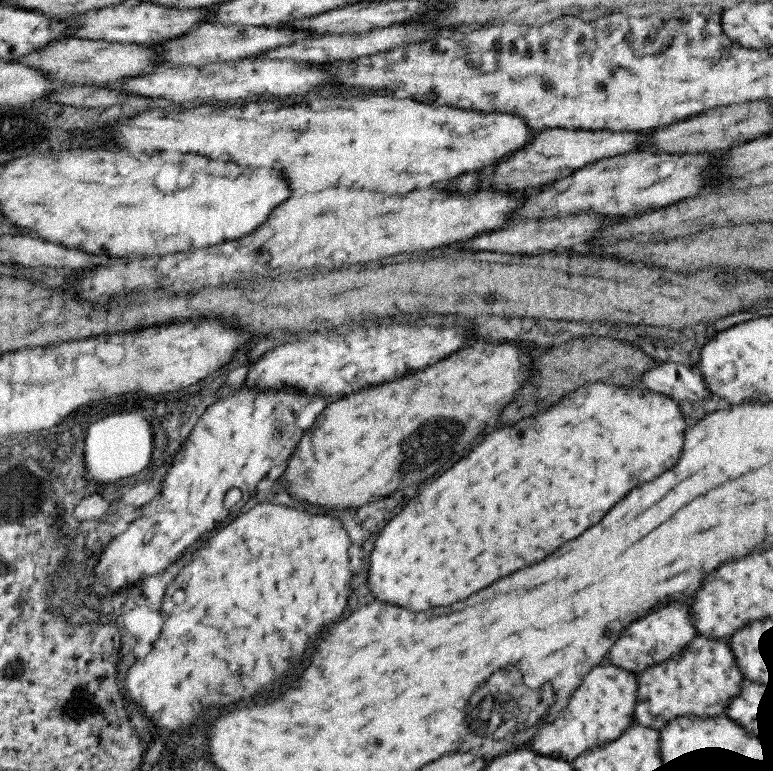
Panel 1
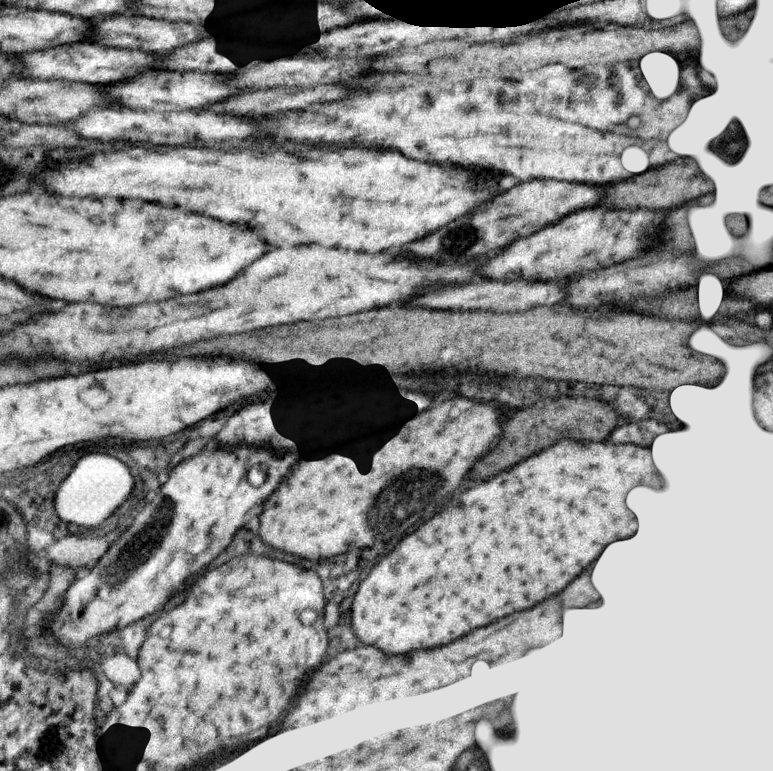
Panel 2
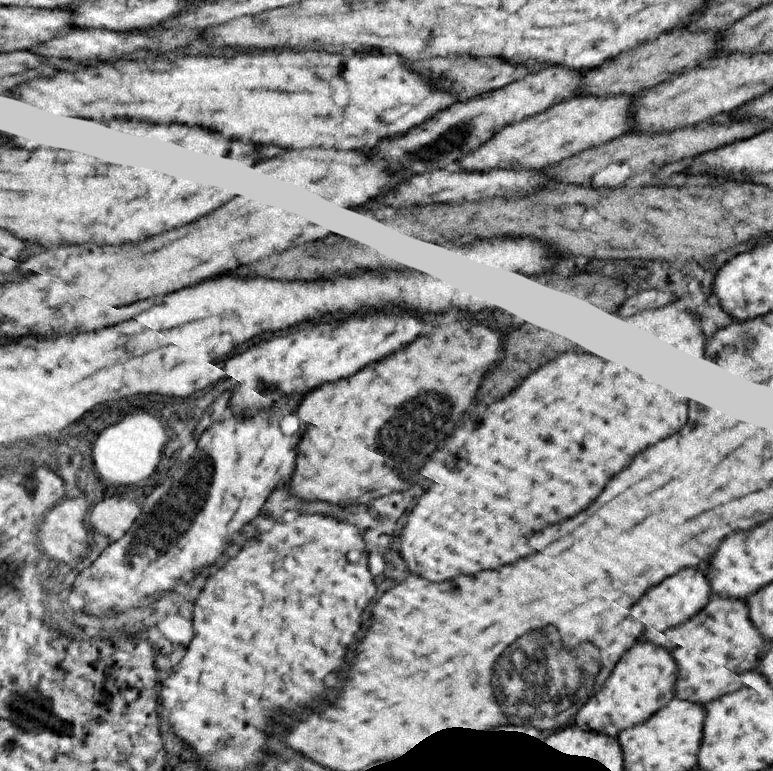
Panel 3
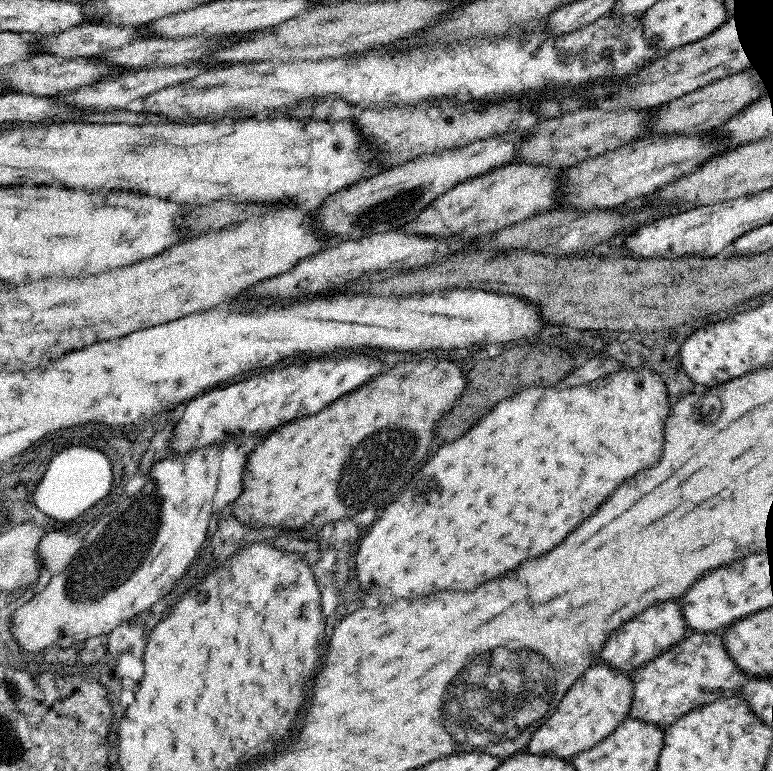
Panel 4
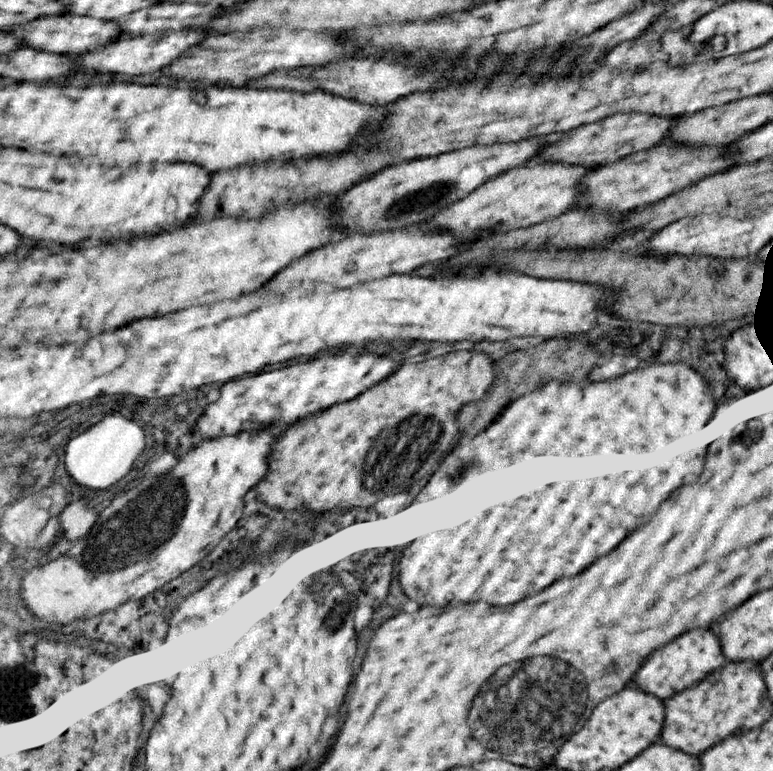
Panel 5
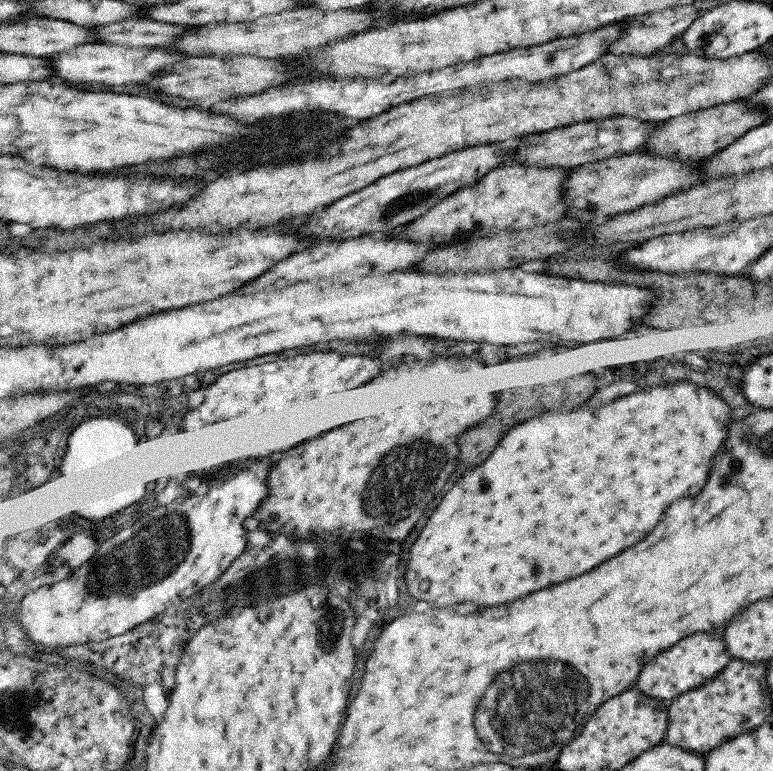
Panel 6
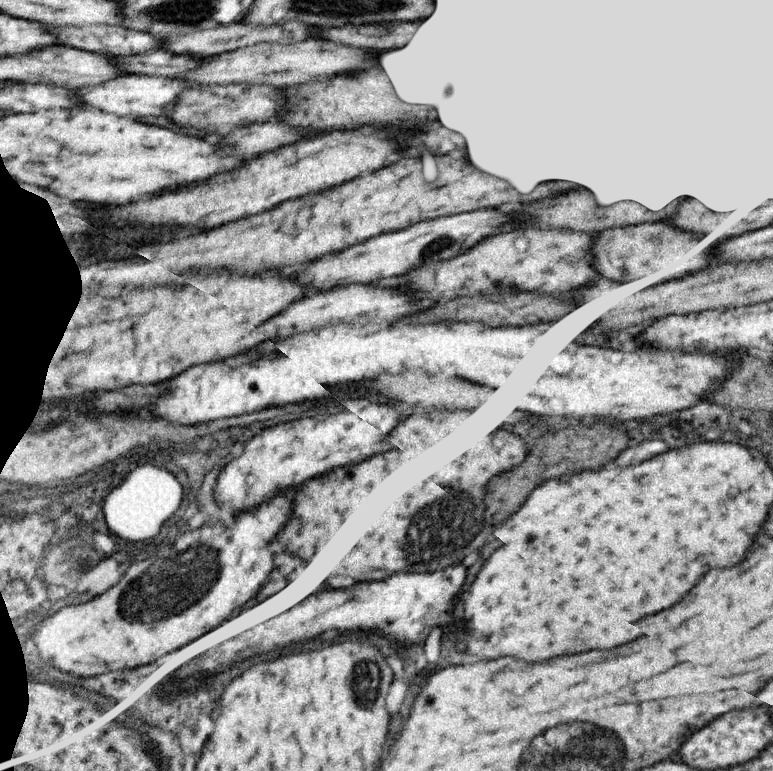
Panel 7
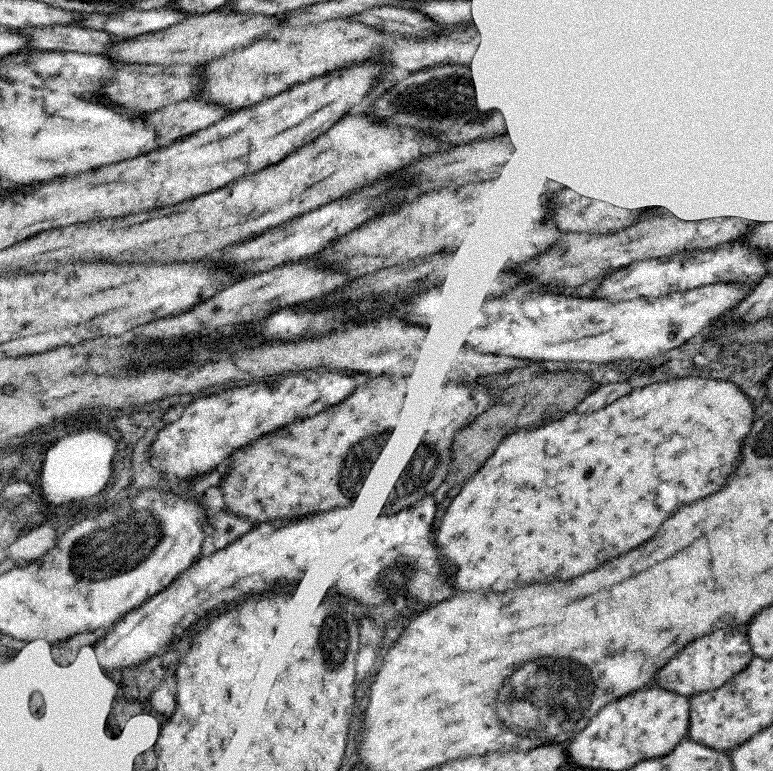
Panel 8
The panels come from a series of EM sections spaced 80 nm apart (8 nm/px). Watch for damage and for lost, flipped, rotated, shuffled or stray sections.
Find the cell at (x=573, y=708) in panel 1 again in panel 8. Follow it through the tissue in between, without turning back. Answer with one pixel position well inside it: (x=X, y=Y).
(x=648, y=723)

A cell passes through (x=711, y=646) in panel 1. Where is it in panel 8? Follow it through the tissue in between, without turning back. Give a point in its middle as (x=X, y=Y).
(x=753, y=700)

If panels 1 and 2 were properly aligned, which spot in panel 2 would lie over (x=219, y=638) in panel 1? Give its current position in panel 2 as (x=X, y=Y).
(x=194, y=679)

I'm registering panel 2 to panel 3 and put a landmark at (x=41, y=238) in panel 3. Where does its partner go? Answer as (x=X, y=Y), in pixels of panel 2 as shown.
(x=42, y=293)

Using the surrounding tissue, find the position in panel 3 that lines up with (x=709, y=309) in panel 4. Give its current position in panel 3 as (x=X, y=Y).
(x=752, y=239)

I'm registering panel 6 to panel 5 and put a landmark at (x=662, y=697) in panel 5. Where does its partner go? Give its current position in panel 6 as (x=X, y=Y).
(x=659, y=696)

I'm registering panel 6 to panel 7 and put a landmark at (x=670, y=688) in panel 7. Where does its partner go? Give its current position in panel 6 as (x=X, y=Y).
(x=629, y=620)

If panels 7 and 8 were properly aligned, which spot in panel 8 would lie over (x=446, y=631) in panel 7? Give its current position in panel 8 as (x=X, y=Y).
(x=410, y=572)

